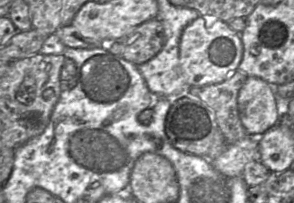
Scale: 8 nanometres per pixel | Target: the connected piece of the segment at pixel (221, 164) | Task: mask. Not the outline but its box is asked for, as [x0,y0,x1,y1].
[211,136,258,177]

